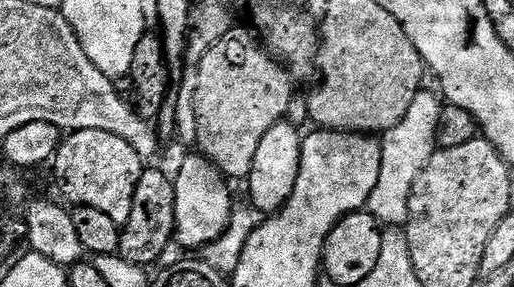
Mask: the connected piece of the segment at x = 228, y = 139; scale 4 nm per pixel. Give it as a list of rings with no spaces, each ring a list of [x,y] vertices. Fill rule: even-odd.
[[[233,27],[204,55],[199,65],[194,97],[197,148],[202,148],[199,149],[201,156],[207,157],[228,179],[249,178],[252,159],[256,159],[256,151],[260,148],[260,139],[264,139],[264,135],[268,135],[268,131],[272,131],[272,127],[287,116],[286,112],[294,101],[295,82],[286,66],[271,56],[261,40],[247,29]]]

